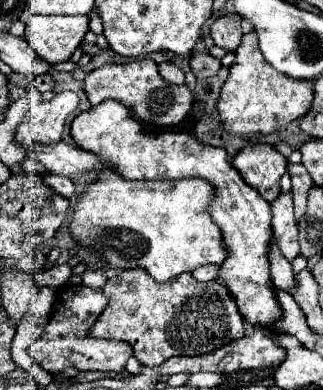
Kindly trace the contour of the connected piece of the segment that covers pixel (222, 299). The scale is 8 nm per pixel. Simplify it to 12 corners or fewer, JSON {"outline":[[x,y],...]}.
{"outline":[[107,280],[87,336],[129,342],[143,366],[245,336],[217,280]]}

